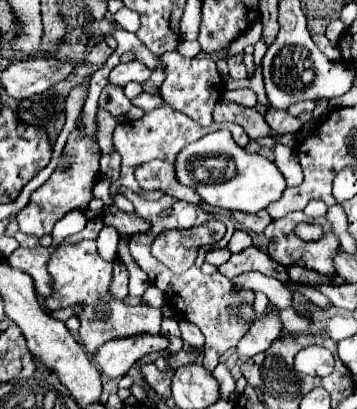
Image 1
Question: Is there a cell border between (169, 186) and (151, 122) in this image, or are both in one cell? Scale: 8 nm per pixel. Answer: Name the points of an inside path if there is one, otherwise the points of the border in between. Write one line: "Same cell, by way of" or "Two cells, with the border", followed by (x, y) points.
Two cells, with the border (164, 195), (164, 192), (161, 191), (145, 192), (141, 190), (135, 178), (135, 170), (141, 164), (146, 164), (156, 159), (167, 161), (173, 166)

